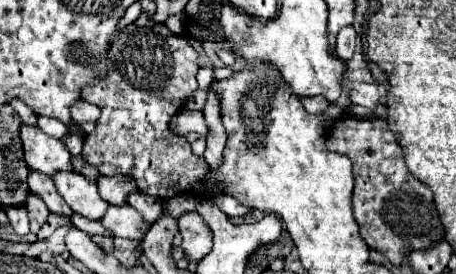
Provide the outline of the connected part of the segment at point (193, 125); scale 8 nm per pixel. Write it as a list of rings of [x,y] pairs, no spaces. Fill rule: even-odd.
[[[188,109],[178,111],[174,115],[174,121],[170,123],[170,129],[174,129],[178,135],[186,135],[186,133],[194,131],[204,139],[208,137],[208,127],[206,127],[202,111],[188,111]]]

